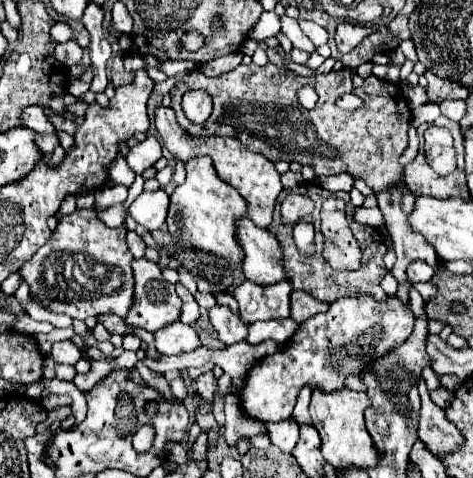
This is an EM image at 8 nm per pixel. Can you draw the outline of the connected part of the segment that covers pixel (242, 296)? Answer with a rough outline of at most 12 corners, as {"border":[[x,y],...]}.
{"border":[[243,281],[233,297],[245,323],[289,317],[291,283]]}

